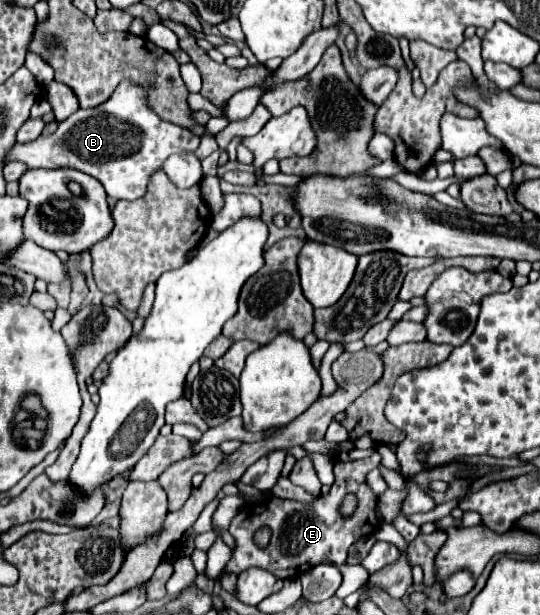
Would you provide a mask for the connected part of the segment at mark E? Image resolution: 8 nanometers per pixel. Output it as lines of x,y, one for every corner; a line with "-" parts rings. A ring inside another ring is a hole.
352,449
350,453
340,453
336,459
344,459
344,463
338,463
338,465
344,465
344,469
334,471
336,481
330,493
320,495
314,503
300,503
300,501
272,497
258,505
244,505
230,523
230,535
236,541
236,551
232,553
224,571
238,575
244,569
260,567
274,573
278,579
296,579
300,577
300,573
306,573
308,569
324,561
344,565
350,545
358,537
374,533
378,529
376,495
368,487
366,475
378,467
380,455
376,449
370,449
370,451
-
348,493
356,495
358,505
350,517
342,517
338,509
342,505
342,499
-
262,527
268,527
272,531
268,547
258,547
254,543
254,533

